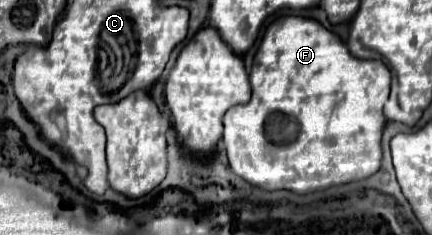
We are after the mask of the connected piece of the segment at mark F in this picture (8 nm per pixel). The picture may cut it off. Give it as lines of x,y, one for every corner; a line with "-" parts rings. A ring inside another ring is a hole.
284,16
284,18
278,18
276,22
272,22
268,28
266,28
266,34
260,42
260,48
254,56
254,64
252,64
252,72
250,72
250,86
252,86
252,98
248,104
242,104
242,106
232,106
226,114
224,114
224,146
226,146
226,152
228,152
228,160
230,160
230,168
234,174
238,174
240,178
244,178
246,182
250,182
252,186
258,186
258,188
264,188
264,190
290,190
290,192
296,192
296,194
308,194
308,192
316,192
316,190
326,190
330,186
340,186
340,184
348,184
348,182
356,182
356,180
364,180
364,178
370,178
372,174
376,174
382,166
382,146
380,146
380,140
382,140
382,130
384,130
384,124
386,124
386,118
382,114
382,106
384,102
388,100
388,94
390,94
390,80
392,80
392,74
390,70
380,62
380,60
360,60
360,58
354,58
346,44
336,36
332,34
330,30
326,30
320,22
312,20
312,18
300,18
300,16
-
272,114
284,114
284,116
290,116
298,122
300,126
300,132
298,132
298,138
290,144
274,144
270,142
272,138
270,136
280,136
280,134
268,134
268,118

